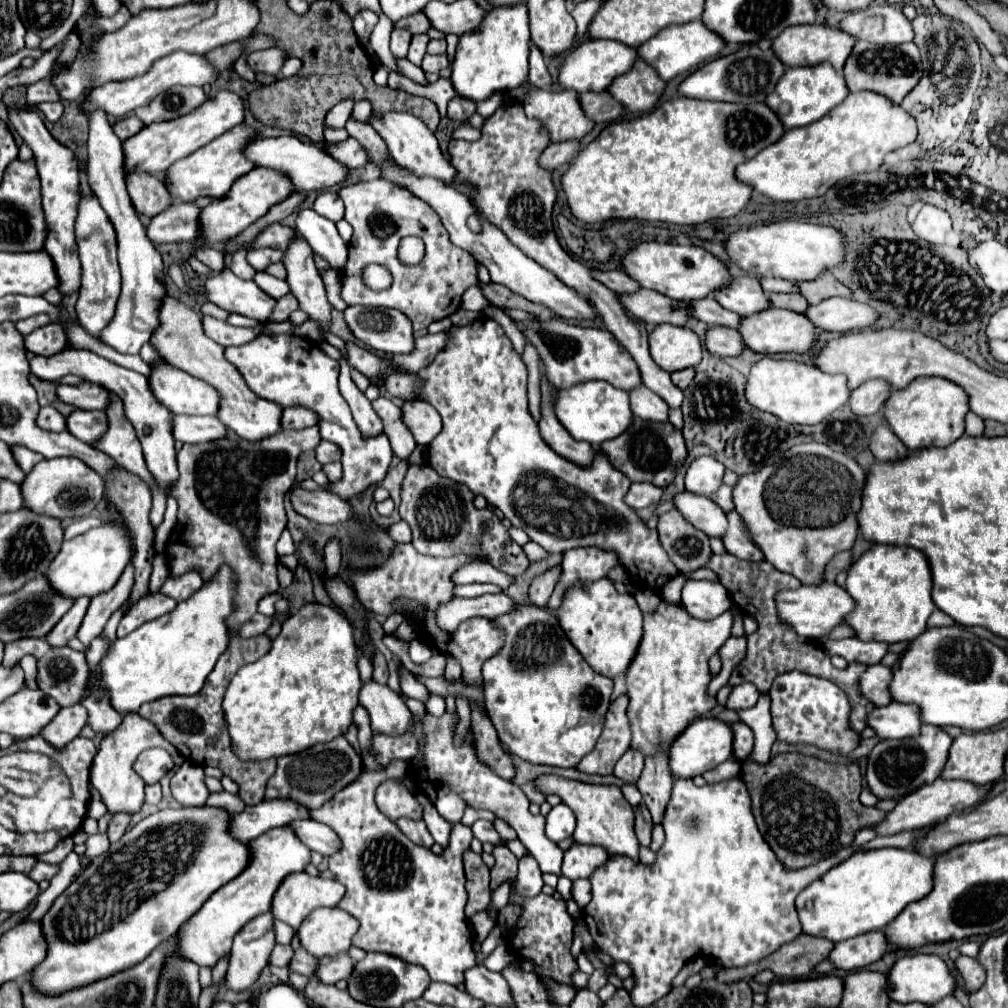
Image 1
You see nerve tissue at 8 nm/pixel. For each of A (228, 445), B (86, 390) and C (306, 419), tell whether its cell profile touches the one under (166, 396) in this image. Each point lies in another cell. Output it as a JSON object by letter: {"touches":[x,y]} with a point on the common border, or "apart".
{"A":"apart","B":"apart","C":"apart"}

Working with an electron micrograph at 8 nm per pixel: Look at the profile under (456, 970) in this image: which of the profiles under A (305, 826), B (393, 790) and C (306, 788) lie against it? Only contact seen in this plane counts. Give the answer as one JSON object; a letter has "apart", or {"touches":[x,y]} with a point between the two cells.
{"A":{"touches":[332,829]},"B":{"touches":[375,801]},"C":{"touches":[336,792]}}

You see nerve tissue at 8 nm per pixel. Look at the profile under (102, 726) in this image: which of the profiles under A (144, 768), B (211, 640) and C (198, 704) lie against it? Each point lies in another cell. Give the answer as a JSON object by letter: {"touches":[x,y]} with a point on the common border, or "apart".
{"A":"apart","B":{"touches":[109,698]},"C":"apart"}

